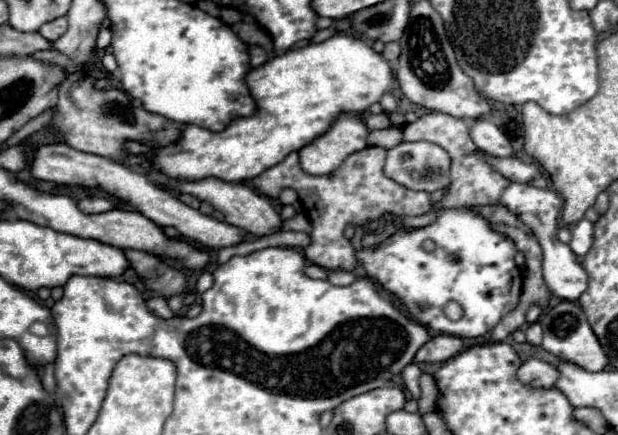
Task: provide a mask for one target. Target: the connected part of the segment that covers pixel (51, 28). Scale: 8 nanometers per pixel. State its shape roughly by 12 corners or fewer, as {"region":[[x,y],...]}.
{"region":[[59,17],[45,23],[39,33],[55,41],[67,31],[67,19]]}

